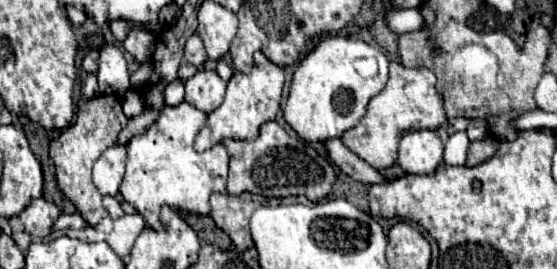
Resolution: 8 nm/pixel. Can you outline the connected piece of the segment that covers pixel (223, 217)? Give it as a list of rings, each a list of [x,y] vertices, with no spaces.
[[[248,192],[240,196],[230,196],[230,194],[210,196],[210,206],[212,206],[210,216],[214,218],[216,226],[230,236],[238,252],[244,252],[254,246],[248,224],[250,224],[252,212],[262,204],[264,200],[260,196],[248,194]]]

